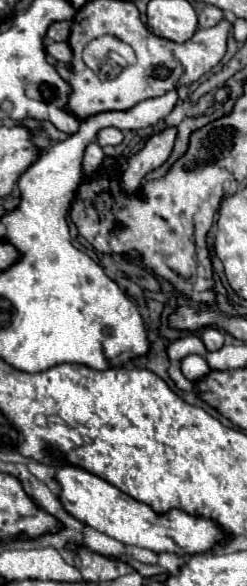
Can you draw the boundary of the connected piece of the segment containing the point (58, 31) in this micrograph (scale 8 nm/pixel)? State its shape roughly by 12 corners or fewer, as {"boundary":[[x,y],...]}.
{"boundary":[[53,22],[47,38],[65,42],[69,38],[71,22]]}

